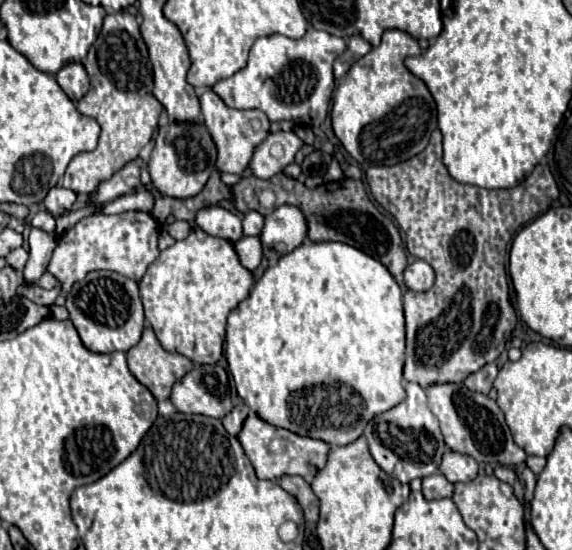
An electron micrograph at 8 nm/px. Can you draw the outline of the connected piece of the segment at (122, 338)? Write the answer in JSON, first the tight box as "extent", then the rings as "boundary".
{"extent":[65,271,145,353],"boundary":[[[91,271],[83,281],[77,281],[71,287],[65,299],[69,317],[87,349],[95,353],[129,351],[135,343],[139,343],[145,327],[145,317],[137,281],[115,271]]]}

